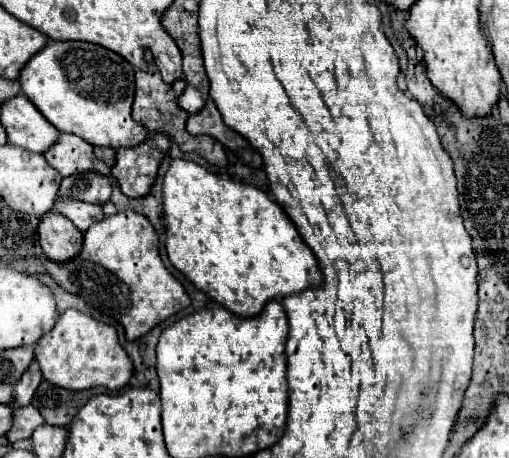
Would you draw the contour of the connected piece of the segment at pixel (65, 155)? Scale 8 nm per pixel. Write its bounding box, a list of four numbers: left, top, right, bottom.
[43,133,111,177]

